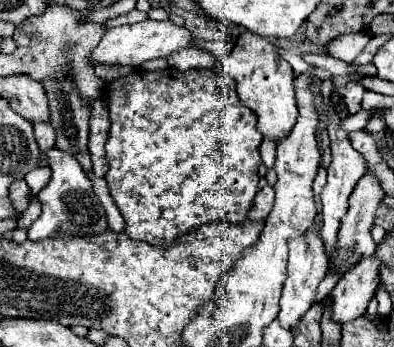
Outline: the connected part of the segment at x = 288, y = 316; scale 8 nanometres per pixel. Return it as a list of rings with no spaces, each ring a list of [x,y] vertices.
[[[309,230],[305,234],[301,234],[299,238],[291,240],[287,280],[285,280],[285,286],[283,286],[281,310],[279,310],[279,316],[277,316],[279,322],[283,324],[283,328],[287,328],[287,330],[295,328],[295,324],[299,324],[299,316],[303,316],[303,312],[307,312],[307,308],[311,308],[311,304],[315,304],[317,286],[325,278],[327,270],[329,270],[329,258],[327,258],[321,234],[317,230]]]

